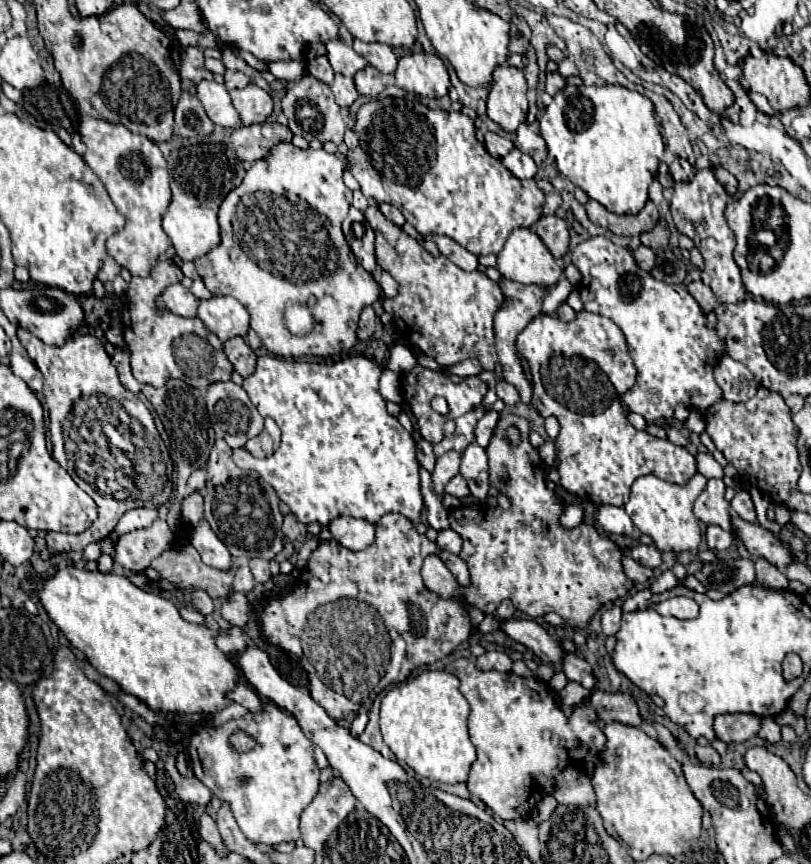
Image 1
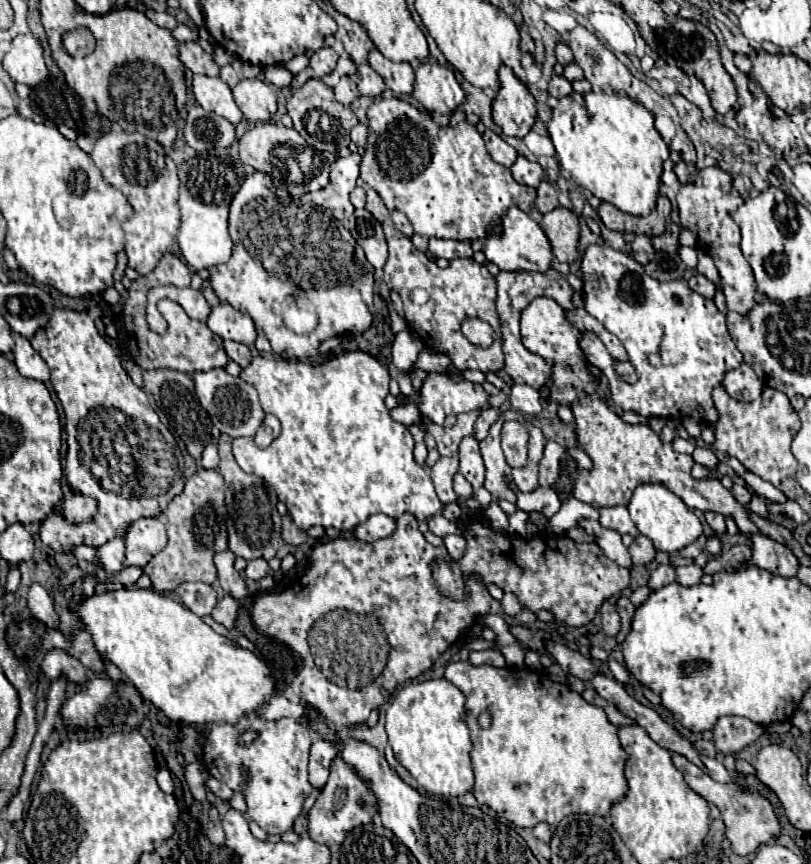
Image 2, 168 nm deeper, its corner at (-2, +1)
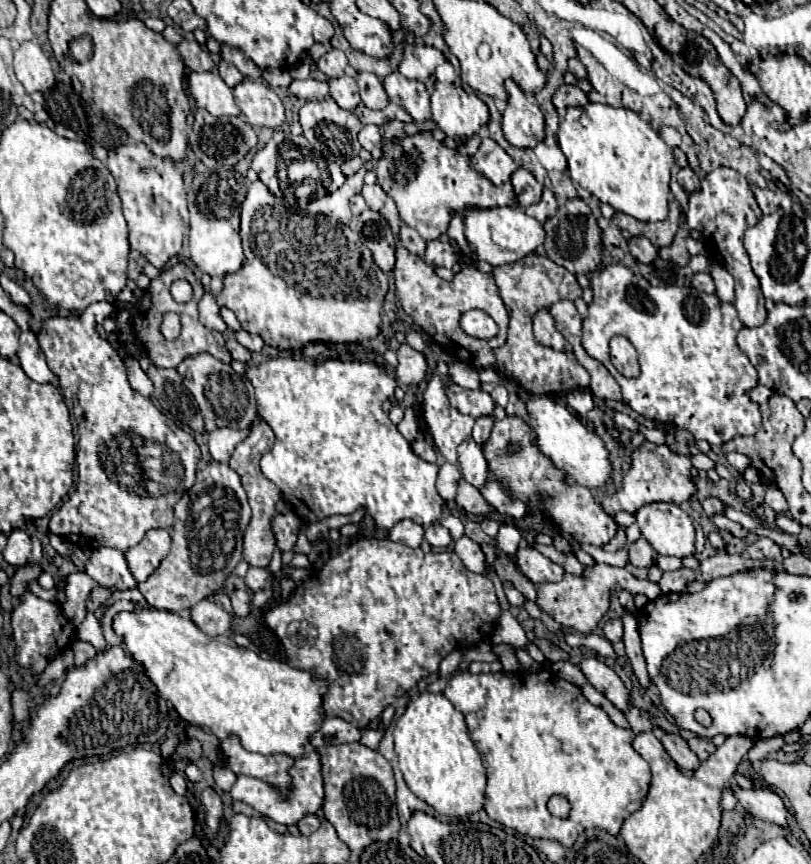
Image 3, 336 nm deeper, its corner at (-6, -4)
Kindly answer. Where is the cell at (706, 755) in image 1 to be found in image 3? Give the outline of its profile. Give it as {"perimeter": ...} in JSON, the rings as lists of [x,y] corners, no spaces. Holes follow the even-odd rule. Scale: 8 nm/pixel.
{"perimeter":[[[693,737],[693,739],[689,739],[687,743],[689,743],[689,749],[699,757],[699,761],[705,761],[705,759],[715,751],[715,745],[713,745],[709,739]]]}

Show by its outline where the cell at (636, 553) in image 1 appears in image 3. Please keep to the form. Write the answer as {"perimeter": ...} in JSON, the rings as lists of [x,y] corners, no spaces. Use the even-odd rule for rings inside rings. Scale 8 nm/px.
{"perimeter":[[[643,537],[637,539],[635,543],[627,545],[627,551],[629,551],[629,563],[635,567],[651,567],[657,557],[655,549]]]}

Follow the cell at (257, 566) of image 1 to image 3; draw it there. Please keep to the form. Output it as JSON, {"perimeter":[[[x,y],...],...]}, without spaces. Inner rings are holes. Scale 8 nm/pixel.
{"perimeter":[[[249,567],[247,575],[245,575],[245,585],[251,589],[251,591],[259,591],[263,587],[269,587],[273,581],[271,573],[263,567]]]}

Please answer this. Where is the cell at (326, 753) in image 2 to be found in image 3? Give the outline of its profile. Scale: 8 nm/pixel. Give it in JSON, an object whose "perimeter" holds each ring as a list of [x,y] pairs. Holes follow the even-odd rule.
{"perimeter":[[[309,749],[303,757],[299,757],[291,769],[291,777],[295,783],[295,793],[291,793],[289,797],[283,797],[277,789],[269,787],[265,781],[259,781],[255,777],[237,777],[235,785],[231,787],[231,797],[233,801],[243,801],[247,805],[251,805],[253,809],[261,811],[263,815],[271,817],[273,821],[281,823],[281,825],[297,825],[305,815],[315,815],[323,801],[325,801],[325,791],[323,791],[323,775],[321,775],[321,757],[317,755],[315,749]]]}

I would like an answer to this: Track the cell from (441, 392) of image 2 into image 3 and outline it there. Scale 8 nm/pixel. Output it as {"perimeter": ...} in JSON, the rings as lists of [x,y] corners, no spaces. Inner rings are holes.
{"perimeter":[[[449,385],[447,387],[447,399],[449,403],[471,417],[483,417],[483,415],[491,415],[495,409],[495,401],[481,389],[471,391],[471,389],[463,389],[459,385]]]}

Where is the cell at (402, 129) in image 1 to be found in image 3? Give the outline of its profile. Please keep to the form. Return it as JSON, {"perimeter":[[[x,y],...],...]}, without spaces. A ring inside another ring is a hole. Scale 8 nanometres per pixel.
{"perimeter":[[[413,133],[401,139],[387,139],[383,143],[383,155],[375,165],[377,183],[395,201],[399,217],[425,241],[439,239],[447,233],[449,223],[455,213],[463,215],[471,209],[493,209],[517,205],[517,195],[513,195],[513,185],[507,181],[501,187],[489,183],[485,175],[473,171],[471,155],[461,155],[455,149],[445,147],[435,141],[431,133]]]}

